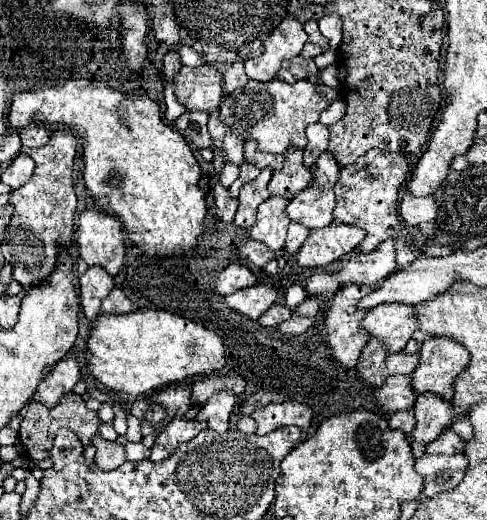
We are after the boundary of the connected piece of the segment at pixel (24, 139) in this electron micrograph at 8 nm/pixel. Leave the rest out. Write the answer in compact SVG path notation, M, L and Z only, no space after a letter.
M35 125L35 127L25 127L21 133L21 143L25 147L41 147L49 141L49 131L43 125Z

